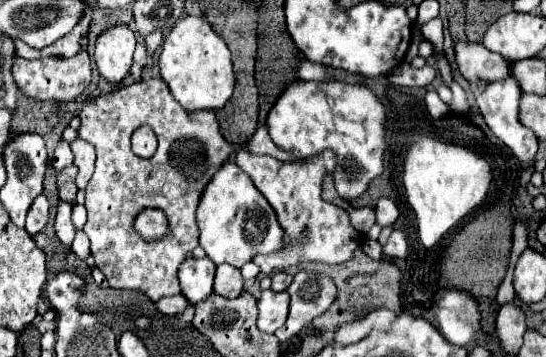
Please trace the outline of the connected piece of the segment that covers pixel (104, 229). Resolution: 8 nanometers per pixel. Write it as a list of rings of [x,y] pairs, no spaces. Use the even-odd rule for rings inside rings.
[[[147,79],[133,83],[129,87],[117,89],[113,93],[105,93],[83,105],[81,113],[81,127],[77,135],[97,149],[97,163],[95,173],[85,189],[85,207],[89,213],[89,219],[83,227],[91,241],[91,255],[95,259],[95,267],[101,269],[101,273],[107,277],[109,285],[113,289],[133,289],[145,293],[151,301],[159,301],[167,295],[177,295],[179,281],[177,271],[179,265],[185,261],[187,253],[197,245],[197,223],[195,223],[195,209],[199,203],[199,197],[207,185],[207,181],[215,175],[215,171],[223,165],[225,159],[233,153],[233,145],[229,143],[227,153],[227,141],[219,133],[219,125],[215,121],[213,111],[185,111],[179,101],[171,95],[167,89],[167,83],[163,79]],[[141,125],[149,125],[159,141],[157,153],[151,159],[141,159],[131,151],[129,139],[135,129]],[[145,207],[159,207],[169,217],[171,225],[171,237],[159,241],[159,245],[145,243],[133,229],[135,215]]]

